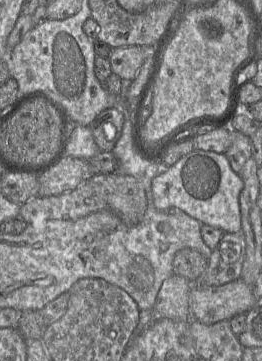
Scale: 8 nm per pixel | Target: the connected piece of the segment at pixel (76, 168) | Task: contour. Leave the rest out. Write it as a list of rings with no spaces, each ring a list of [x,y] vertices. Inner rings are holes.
[[[65,156],[39,176],[41,196],[58,195],[75,189],[94,175],[89,160]]]

